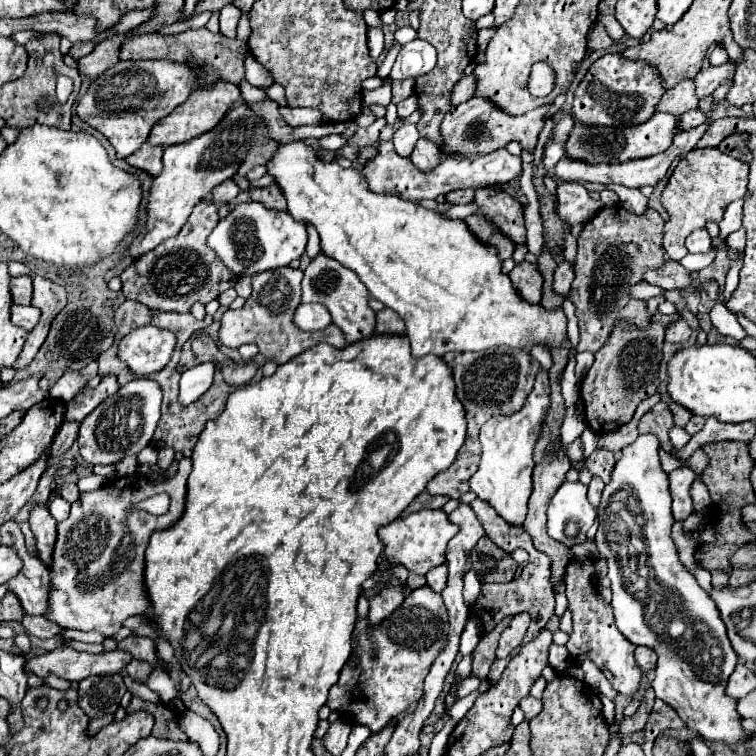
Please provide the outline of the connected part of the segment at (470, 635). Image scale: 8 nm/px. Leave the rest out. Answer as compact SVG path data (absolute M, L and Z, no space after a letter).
M470 616L468 618L468 624L464 628L464 634L461 635L459 651L468 656L474 652L474 648L478 646L478 640L480 640L480 624Z

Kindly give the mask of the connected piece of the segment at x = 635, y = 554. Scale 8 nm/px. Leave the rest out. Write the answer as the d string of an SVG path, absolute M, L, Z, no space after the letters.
M640 434L632 444L624 446L620 450L620 456L616 456L612 478L604 486L598 504L598 532L594 542L598 546L598 554L608 560L608 578L614 592L612 608L616 628L632 644L650 646L658 654L656 678L652 682L656 698L670 704L690 730L736 750L738 744L744 744L750 738L750 734L742 730L742 716L736 712L736 700L732 700L724 692L738 654L734 654L734 648L730 646L726 626L720 620L714 602L710 602L706 590L698 586L696 578L678 560L678 550L670 536L670 528L674 524L670 510L672 498L666 472L660 466L658 450L660 440L656 434Z

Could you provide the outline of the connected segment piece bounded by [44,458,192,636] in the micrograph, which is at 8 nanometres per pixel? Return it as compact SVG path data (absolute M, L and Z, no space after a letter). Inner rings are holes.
M182 458L178 474L162 482L150 482L142 474L130 478L116 478L102 488L82 492L72 512L58 524L58 538L54 544L54 562L50 566L50 598L44 618L56 622L60 628L98 630L112 636L120 630L128 616L144 614L150 608L144 592L144 550L154 530L170 528L184 512L186 480L192 462ZM166 492L170 496L170 510L164 516L152 516L144 510L132 510L134 504Z

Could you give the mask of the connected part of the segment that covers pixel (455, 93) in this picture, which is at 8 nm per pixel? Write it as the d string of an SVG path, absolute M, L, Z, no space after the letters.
M462 76L460 82L452 88L450 104L452 104L452 106L458 106L458 104L470 100L472 94L474 94L474 88L476 88L476 80L474 80L474 76Z

